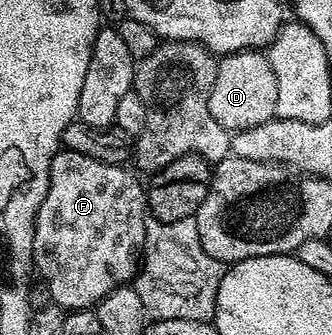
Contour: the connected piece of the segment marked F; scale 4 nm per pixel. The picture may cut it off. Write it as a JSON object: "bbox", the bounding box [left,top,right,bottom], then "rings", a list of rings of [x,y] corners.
{"bbox":[34,147,148,311],"rings":[[[65,147],[52,159],[50,186],[34,222],[34,263],[37,276],[46,280],[49,300],[63,311],[97,306],[115,288],[133,282],[140,268],[148,220],[147,190],[138,182],[139,174],[128,170],[126,165],[100,163]]]}

